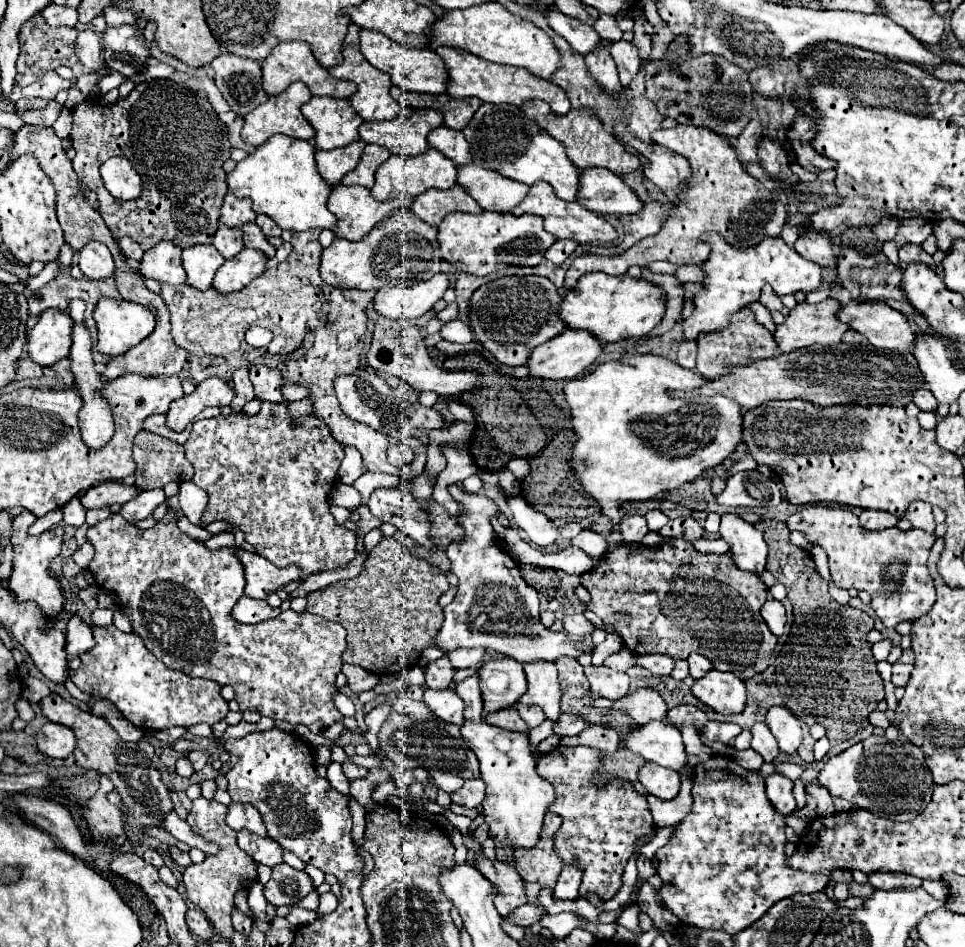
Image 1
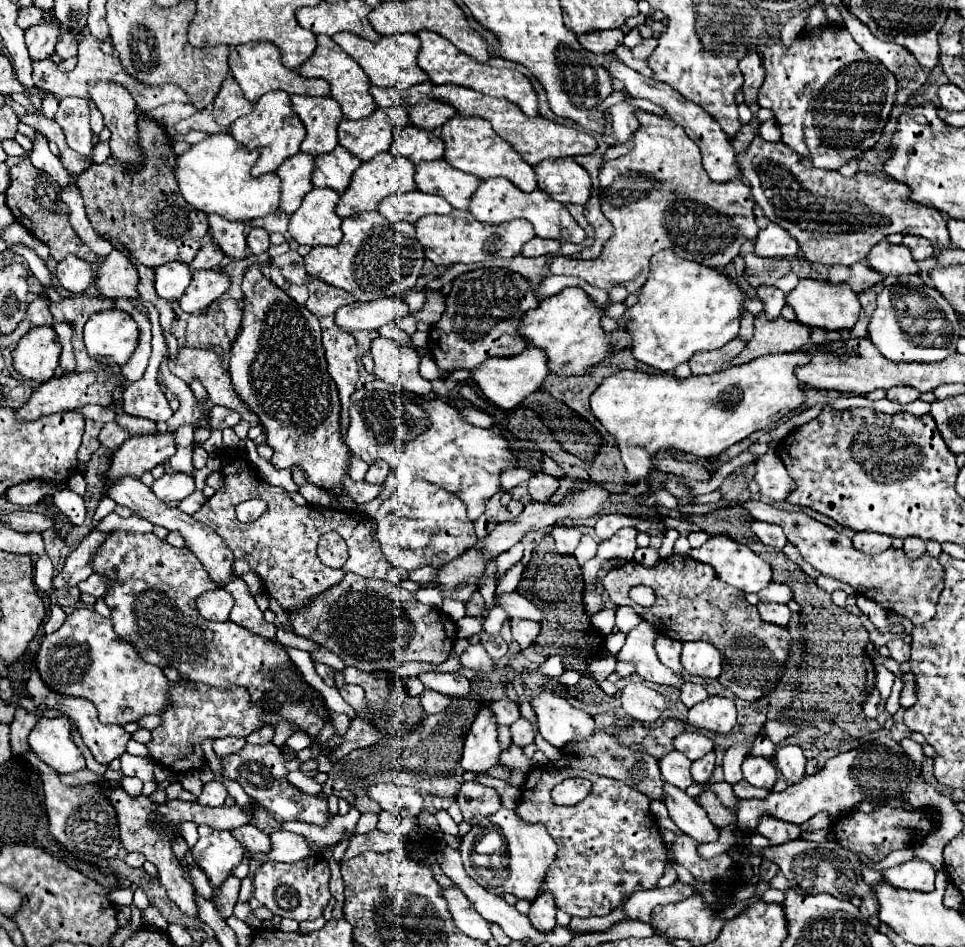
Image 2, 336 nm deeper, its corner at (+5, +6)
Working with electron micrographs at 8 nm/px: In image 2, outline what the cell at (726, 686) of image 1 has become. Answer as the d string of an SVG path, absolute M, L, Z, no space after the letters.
M709 697L703 703L689 709L687 723L701 731L729 733L735 727L737 709L727 697Z

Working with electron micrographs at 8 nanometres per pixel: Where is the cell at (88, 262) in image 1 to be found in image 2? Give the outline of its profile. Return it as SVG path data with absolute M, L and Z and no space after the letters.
M65 257L55 267L55 277L59 285L71 293L83 293L93 279L91 263L79 261L79 257Z

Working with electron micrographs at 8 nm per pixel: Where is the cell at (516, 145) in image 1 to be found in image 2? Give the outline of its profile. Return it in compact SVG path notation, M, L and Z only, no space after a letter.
M455 115L451 121L447 121L441 127L439 137L445 143L443 159L451 167L465 171L465 173L471 173L479 179L497 177L497 175L507 177L521 191L535 191L537 189L535 169L531 165L527 165L515 153L515 149L511 149L511 145L507 145L507 141L503 141L501 137L495 137L495 131L491 129L491 125L487 125L487 121L479 121L479 117L459 117L459 115Z

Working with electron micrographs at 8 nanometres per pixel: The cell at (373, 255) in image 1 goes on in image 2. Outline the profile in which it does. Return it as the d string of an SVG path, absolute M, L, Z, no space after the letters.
M377 211L359 213L343 219L343 239L335 247L313 247L305 257L305 271L327 285L351 293L357 301L375 301L403 295L415 287L423 271L423 247L415 241L411 223L391 223Z

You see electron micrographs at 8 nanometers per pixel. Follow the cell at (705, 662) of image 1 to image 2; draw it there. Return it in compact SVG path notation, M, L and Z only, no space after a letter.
M703 641L683 643L681 663L689 675L699 675L705 679L717 679L723 669L721 653L711 643L703 643Z

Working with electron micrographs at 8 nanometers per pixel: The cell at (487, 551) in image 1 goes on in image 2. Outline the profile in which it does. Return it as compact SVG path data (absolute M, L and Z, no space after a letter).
M641 621L627 633L627 643L623 645L623 651L617 655L617 659L635 663L639 677L649 683L681 689L685 683L685 677L683 673L677 673L659 661L653 649L655 637L657 637L657 631L651 625L647 625L647 621Z

